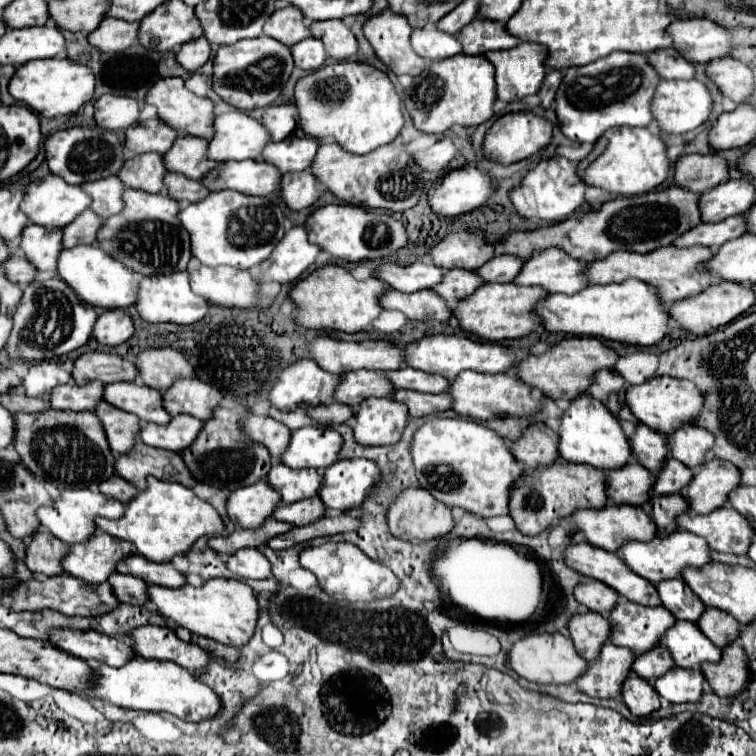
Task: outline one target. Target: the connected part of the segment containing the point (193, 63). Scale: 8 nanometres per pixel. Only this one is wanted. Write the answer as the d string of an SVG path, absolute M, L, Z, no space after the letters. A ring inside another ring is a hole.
M198 37L194 41L184 43L178 53L176 59L178 63L186 69L186 71L196 71L200 69L208 59L210 59L210 41L206 37Z

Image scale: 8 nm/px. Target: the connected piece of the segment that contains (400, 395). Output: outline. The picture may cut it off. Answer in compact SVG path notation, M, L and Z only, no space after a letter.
M396 389L392 393L392 399L398 403L404 403L408 407L410 417L424 417L424 415L432 415L432 413L450 409L450 395L446 395L446 393L428 395L428 393L418 393L418 391Z

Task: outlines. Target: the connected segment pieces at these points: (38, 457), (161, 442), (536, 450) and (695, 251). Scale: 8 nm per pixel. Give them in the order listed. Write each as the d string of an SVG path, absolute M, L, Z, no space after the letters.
M56 411L14 413L14 449L22 465L26 465L38 479L54 481L58 489L92 487L114 473L114 455L102 435L102 425L92 411Z
M172 415L170 423L158 425L158 423L144 423L140 427L138 439L160 449L168 451L182 451L182 447L188 447L194 441L194 435L202 429L200 419L192 415Z
M532 423L516 441L512 441L510 451L520 465L534 469L538 465L548 465L560 457L556 443L556 431L552 431L544 423Z
M662 247L658 251L650 251L650 253L630 253L630 251L616 251L614 255L608 255L602 261L594 261L590 263L590 279L594 279L596 285L608 285L608 283L622 283L630 277L646 281L646 283L654 283L654 287L658 285L662 291L662 301L666 305L672 305L674 301L692 297L696 293L706 291L714 277L710 271L706 271L706 261L710 261L712 257L712 249L710 247Z

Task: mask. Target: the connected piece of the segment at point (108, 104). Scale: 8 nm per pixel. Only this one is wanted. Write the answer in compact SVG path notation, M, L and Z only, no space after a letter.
M102 95L94 103L94 119L96 125L102 129L118 131L128 129L130 125L138 123L140 109L138 103L134 103L132 97L120 97L120 95Z

